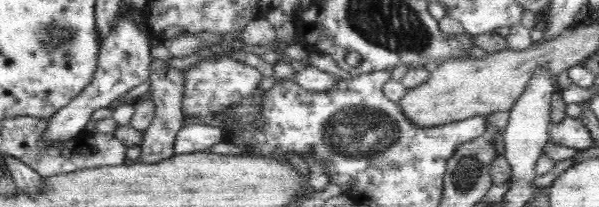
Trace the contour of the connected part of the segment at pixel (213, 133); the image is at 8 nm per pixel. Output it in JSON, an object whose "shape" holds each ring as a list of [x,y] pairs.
{"shape":[[[198,123],[185,124],[176,133],[174,152],[178,155],[207,151],[221,140],[221,131],[217,127]]]}

